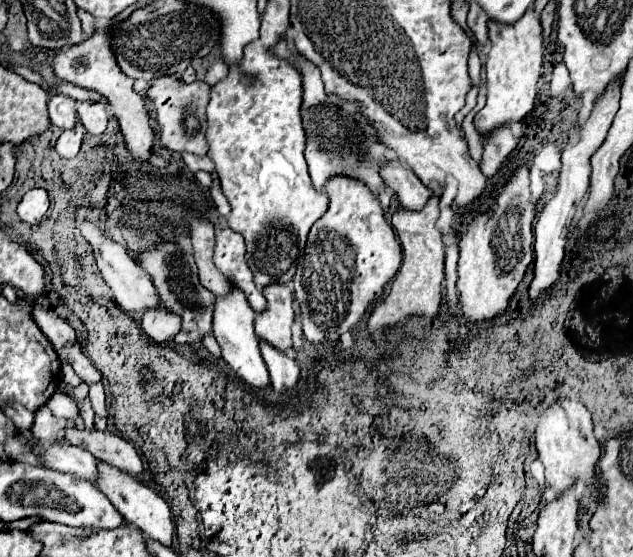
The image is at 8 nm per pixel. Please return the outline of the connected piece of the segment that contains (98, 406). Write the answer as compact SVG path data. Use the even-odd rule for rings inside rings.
M102 380L96 384L88 384L90 388L90 398L92 398L92 408L98 416L106 416L106 396L104 396L104 384Z

